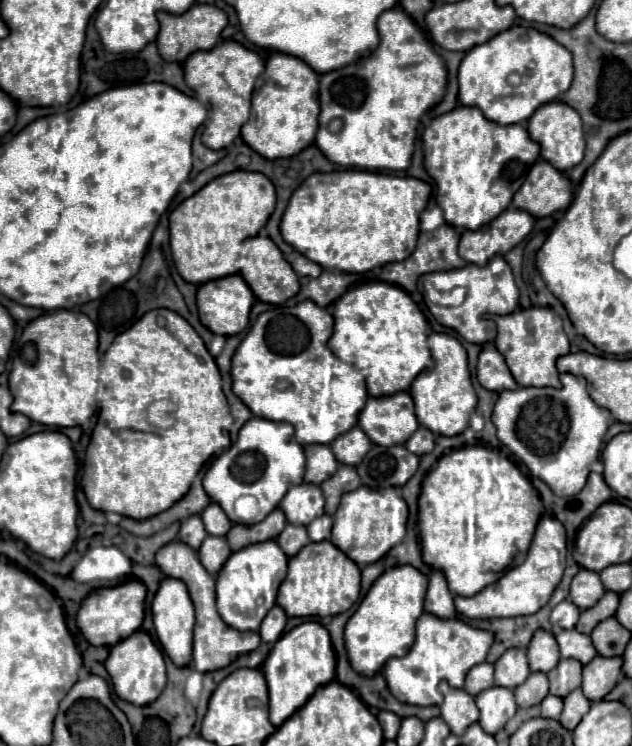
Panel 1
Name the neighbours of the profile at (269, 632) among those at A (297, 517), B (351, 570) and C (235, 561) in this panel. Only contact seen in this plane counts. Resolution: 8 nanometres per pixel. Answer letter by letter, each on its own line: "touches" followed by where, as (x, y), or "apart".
A: apart
B: touches (283, 609)
C: touches (265, 616)

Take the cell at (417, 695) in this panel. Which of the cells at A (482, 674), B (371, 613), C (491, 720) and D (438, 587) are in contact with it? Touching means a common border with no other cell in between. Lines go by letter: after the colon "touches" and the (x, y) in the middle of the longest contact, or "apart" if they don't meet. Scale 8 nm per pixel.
A: touches (469, 670)
B: touches (409, 648)
C: apart
D: touches (437, 615)

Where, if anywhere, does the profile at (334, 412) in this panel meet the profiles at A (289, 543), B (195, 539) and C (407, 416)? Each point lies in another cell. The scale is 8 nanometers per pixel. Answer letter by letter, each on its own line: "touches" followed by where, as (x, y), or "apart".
A: apart
B: apart
C: touches (361, 410)

